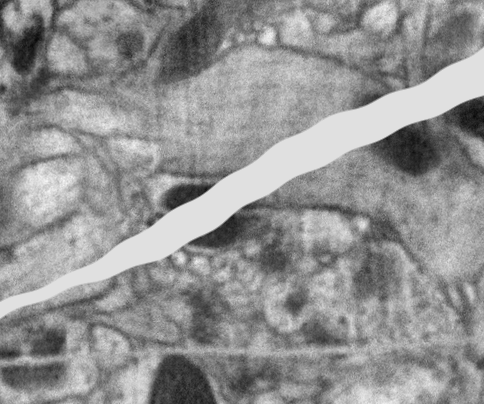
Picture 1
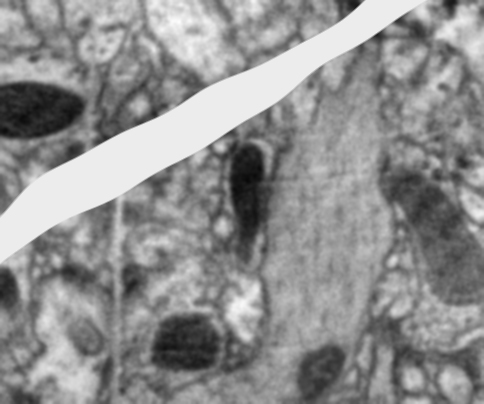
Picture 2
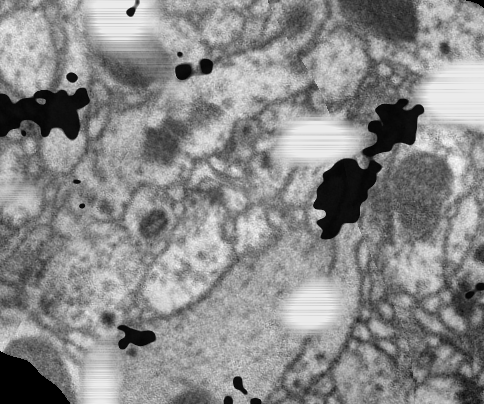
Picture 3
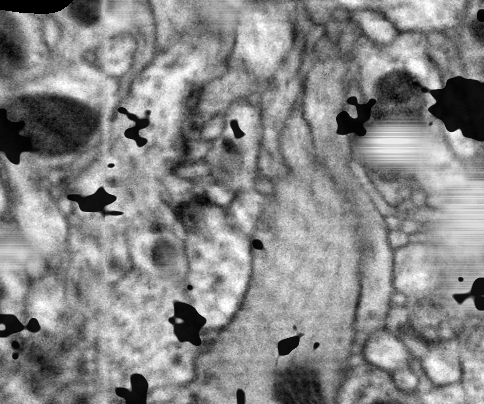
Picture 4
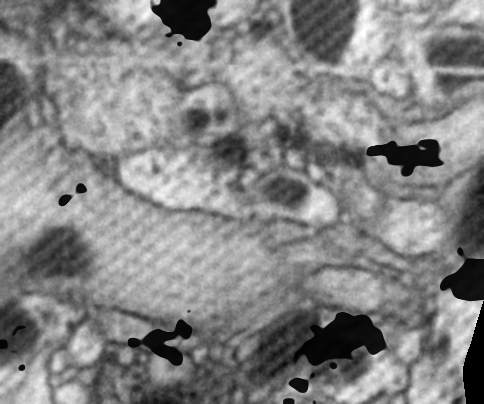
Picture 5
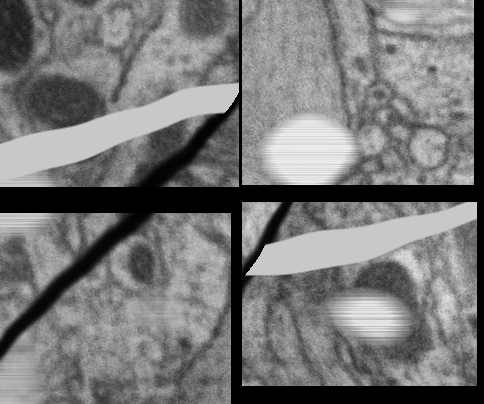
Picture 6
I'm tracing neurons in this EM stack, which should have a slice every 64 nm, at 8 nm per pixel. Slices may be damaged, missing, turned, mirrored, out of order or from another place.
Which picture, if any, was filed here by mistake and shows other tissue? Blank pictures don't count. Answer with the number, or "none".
none

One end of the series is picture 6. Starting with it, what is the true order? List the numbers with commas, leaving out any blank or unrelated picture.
6, 3, 4, 5, 1, 2

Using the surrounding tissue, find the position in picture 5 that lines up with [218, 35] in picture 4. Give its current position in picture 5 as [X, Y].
[410, 183]

